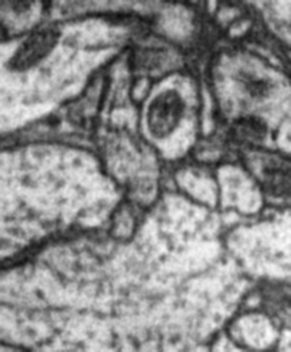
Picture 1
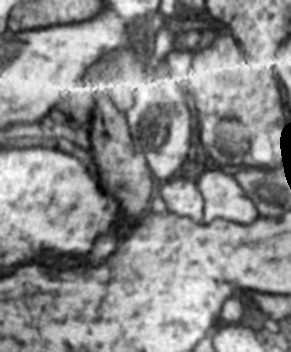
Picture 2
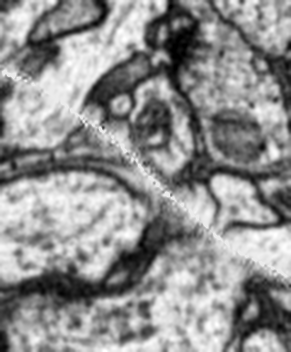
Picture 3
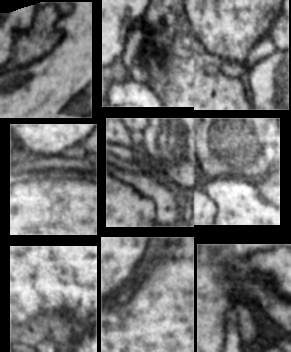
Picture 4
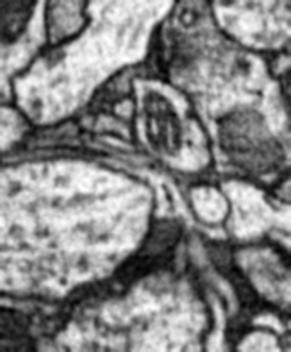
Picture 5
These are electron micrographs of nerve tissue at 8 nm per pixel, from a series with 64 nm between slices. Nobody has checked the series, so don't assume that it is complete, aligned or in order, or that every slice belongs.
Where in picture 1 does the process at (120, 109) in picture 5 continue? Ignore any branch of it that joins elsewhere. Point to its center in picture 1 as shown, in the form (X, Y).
(141, 88)

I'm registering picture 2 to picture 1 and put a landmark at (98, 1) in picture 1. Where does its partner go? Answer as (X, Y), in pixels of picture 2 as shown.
(61, 14)

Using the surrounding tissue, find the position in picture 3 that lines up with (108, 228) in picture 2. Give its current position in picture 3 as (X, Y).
(136, 237)

